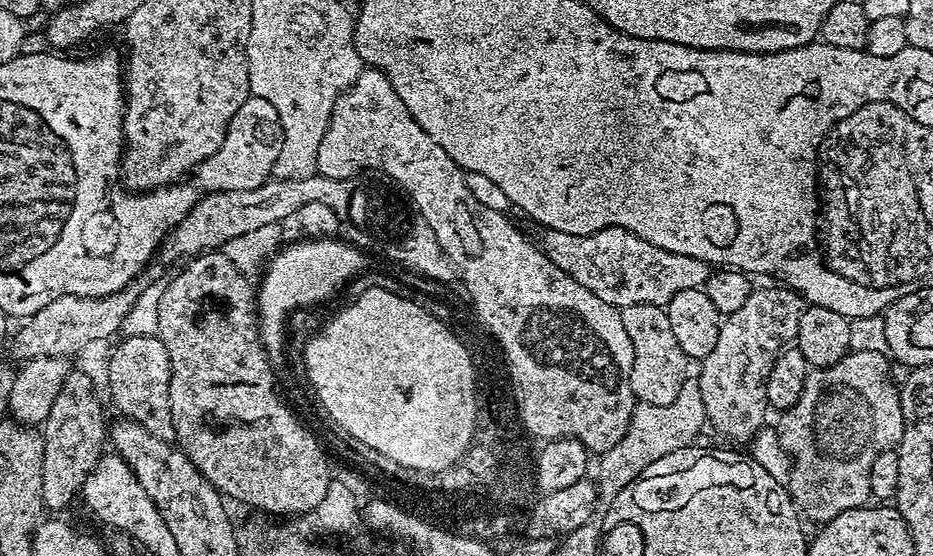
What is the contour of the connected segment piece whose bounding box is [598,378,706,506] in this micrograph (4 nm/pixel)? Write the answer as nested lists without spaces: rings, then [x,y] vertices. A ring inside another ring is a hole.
[[[685,379],[682,390],[678,390],[678,398],[670,402],[670,406],[650,406],[637,403],[626,434],[611,450],[603,453],[600,464],[600,480],[598,479],[598,500],[601,505],[612,503],[616,495],[631,484],[633,480],[644,475],[650,462],[658,462],[666,454],[674,454],[674,450],[687,448],[700,431],[706,428],[704,407],[702,406],[702,390],[695,379]]]

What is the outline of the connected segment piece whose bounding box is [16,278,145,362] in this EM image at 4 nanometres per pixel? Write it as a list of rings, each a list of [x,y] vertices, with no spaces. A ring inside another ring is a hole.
[[[137,278],[122,291],[97,300],[81,296],[63,296],[42,306],[42,310],[38,310],[21,323],[24,325],[16,336],[16,352],[21,356],[21,361],[37,360],[43,356],[72,358],[75,352],[90,347],[95,340],[108,340],[112,335],[117,335],[122,318],[126,318],[130,306],[134,306],[144,285],[145,281]]]

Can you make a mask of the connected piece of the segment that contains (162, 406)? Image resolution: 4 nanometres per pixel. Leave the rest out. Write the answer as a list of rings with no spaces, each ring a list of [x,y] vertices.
[[[124,336],[121,344],[108,356],[108,392],[112,395],[112,404],[120,411],[119,415],[132,420],[138,426],[150,430],[154,438],[162,438],[169,442],[176,440],[174,418],[170,414],[170,354],[166,354],[166,346],[160,337]]]

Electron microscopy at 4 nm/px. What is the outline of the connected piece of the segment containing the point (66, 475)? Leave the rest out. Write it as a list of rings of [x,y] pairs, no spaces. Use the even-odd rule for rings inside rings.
[[[69,371],[66,382],[62,382],[62,390],[58,390],[58,398],[54,398],[54,406],[50,406],[50,414],[43,422],[42,431],[44,433],[44,465],[42,466],[44,507],[48,510],[64,508],[75,496],[77,499],[78,493],[83,489],[84,479],[94,470],[94,466],[106,448],[104,408],[100,405],[100,400],[96,397],[96,388],[86,373]]]

